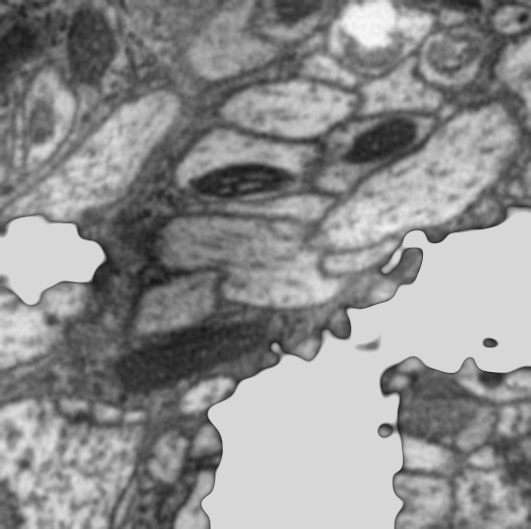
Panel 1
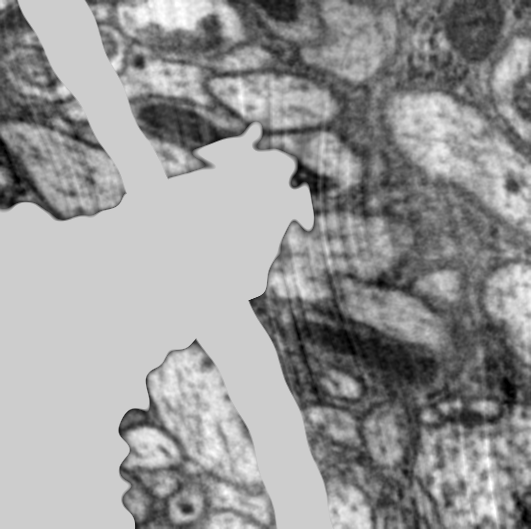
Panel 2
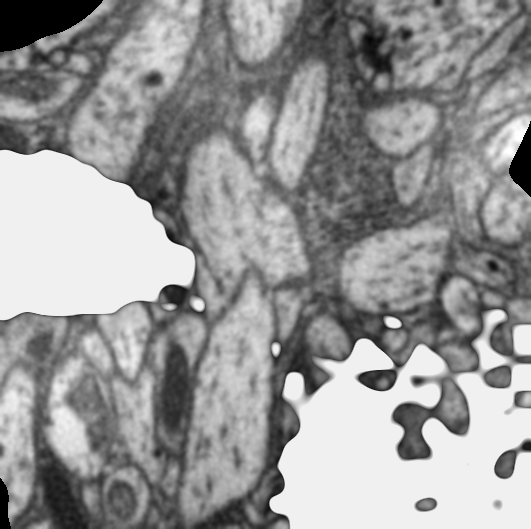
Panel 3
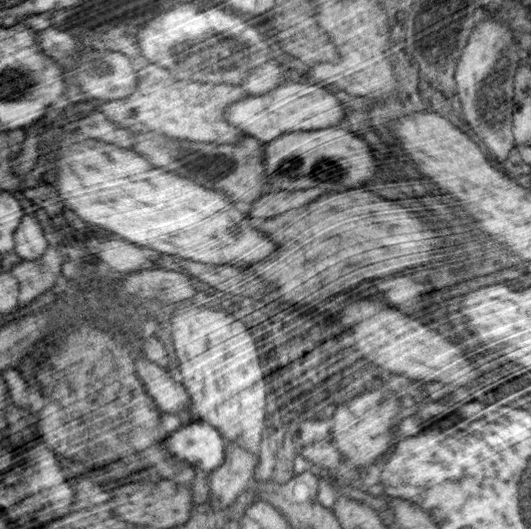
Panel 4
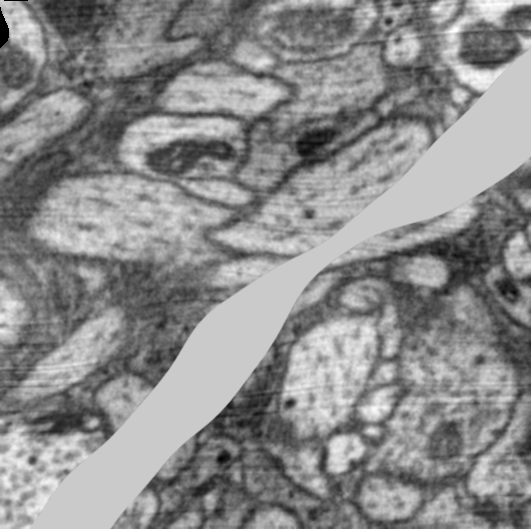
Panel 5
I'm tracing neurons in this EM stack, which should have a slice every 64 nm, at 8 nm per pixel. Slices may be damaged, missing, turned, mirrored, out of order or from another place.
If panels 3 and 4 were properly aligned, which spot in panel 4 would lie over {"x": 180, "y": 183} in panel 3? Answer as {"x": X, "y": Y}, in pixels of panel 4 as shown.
{"x": 378, "y": 202}

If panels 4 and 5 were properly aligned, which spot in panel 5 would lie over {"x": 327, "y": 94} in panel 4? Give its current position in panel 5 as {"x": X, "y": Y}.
{"x": 190, "y": 73}

